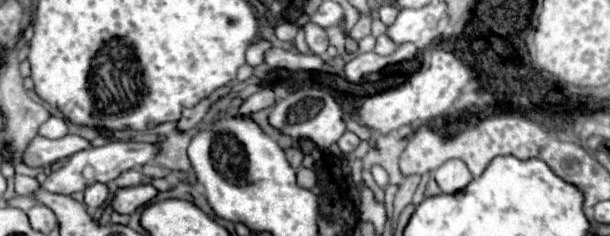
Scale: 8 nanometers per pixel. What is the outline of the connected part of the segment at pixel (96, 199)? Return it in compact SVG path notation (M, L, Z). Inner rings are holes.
M92 184L84 190L84 204L92 210L98 210L104 206L108 194L110 194L110 190L106 184Z

